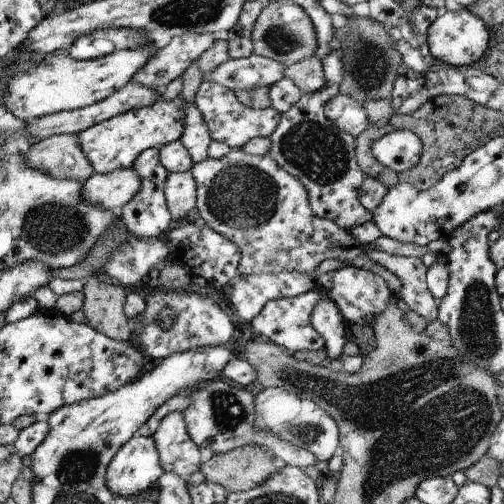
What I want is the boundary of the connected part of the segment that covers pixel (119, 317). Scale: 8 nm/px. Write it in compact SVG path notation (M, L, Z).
M92 275L84 280L82 291L85 294L82 310L88 325L117 341L131 338L130 326L124 316L124 298L127 296L122 286L104 284Z

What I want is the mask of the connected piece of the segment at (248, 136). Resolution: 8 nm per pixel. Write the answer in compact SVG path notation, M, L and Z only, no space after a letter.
M203 80L199 85L198 91L195 95L195 103L208 125L212 141L222 141L232 149L240 149L254 137L269 137L277 130L278 123L281 120L281 113L279 113L277 109L272 108L272 106L267 109L254 109L252 107L247 107L246 105L243 105L235 95L236 93L234 90L218 84L216 81Z

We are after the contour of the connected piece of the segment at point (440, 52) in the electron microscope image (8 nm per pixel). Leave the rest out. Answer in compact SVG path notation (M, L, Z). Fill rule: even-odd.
M467 8L441 12L427 30L429 51L435 58L436 64L450 67L470 67L472 64L476 64L488 50L491 39L492 29L481 17L474 16L474 13Z

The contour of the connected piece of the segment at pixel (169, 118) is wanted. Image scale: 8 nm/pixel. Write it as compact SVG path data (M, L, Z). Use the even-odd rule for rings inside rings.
M181 95L172 102L158 97L150 106L123 112L77 133L77 143L96 174L105 175L118 169L130 169L142 151L164 146L182 136L185 104Z

